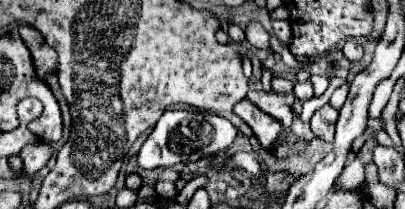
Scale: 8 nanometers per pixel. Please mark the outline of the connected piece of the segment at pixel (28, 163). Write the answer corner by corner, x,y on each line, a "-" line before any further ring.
36,142
36,144
28,144
26,148
22,148
20,158
24,162
26,178
32,178
40,168
44,168
50,154
52,154
52,148
46,142

